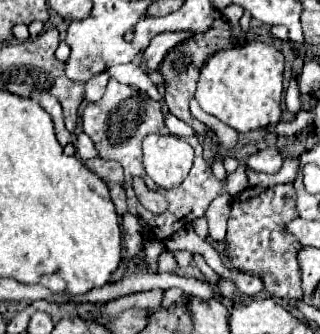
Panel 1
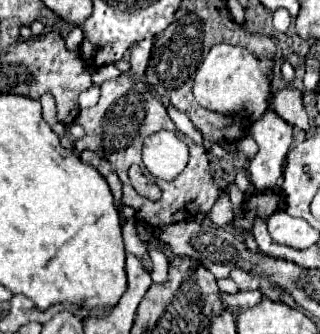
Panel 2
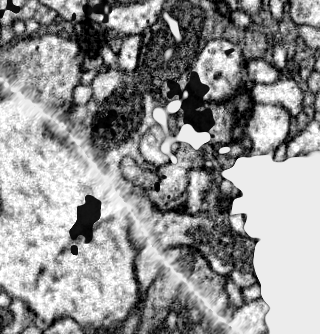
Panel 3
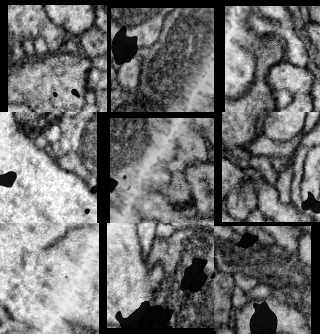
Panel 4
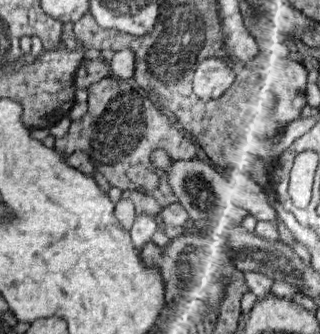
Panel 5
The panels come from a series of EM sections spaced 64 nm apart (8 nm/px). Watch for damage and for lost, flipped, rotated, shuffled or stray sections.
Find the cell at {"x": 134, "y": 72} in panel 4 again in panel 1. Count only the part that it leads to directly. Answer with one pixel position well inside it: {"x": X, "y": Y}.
{"x": 153, "y": 55}

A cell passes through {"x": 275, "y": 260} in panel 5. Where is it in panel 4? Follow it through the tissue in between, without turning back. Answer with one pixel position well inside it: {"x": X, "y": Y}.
{"x": 235, "y": 253}

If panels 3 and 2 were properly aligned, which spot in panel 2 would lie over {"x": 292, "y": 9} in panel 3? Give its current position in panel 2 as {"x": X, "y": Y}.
{"x": 297, "y": 14}

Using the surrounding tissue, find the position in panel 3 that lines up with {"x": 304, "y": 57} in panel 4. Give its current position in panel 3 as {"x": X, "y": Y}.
{"x": 284, "y": 53}

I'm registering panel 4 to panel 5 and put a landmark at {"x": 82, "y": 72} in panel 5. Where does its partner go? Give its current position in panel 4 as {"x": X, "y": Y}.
{"x": 88, "y": 79}

